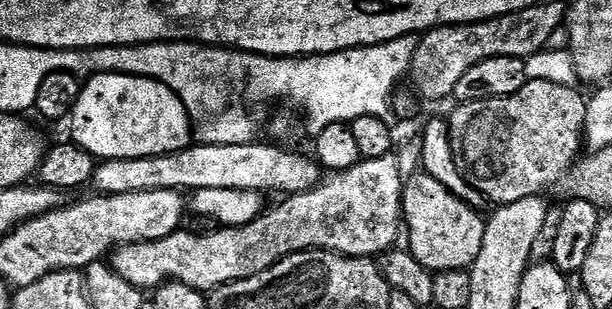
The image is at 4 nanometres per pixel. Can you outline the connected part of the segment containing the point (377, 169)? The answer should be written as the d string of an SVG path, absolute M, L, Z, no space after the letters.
M385 155L361 159L349 169L329 176L330 179L325 185L317 184L307 193L298 193L281 200L284 202L277 209L269 208L249 225L216 227L213 228L213 233L177 231L176 241L169 237L161 237L159 241L121 245L112 253L114 255L110 261L110 268L141 291L152 291L169 279L189 285L192 289L207 291L206 289L212 289L215 285L227 287L233 281L251 277L257 272L258 267L275 263L280 257L303 250L328 250L342 253L345 257L372 259L379 253L391 250L397 244L396 235L398 233L400 235L402 231L400 201L404 181L393 157Z

